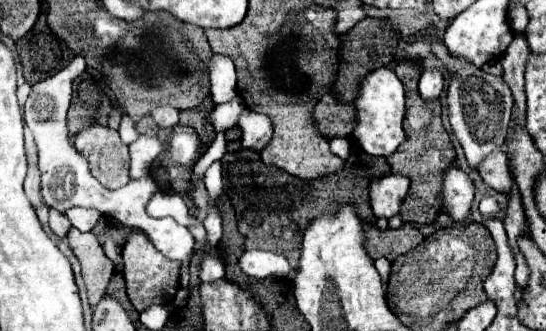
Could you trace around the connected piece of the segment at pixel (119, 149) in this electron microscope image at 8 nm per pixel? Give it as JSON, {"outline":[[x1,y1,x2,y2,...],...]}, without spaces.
{"outline":[[91,125,75,137,73,145,89,161,93,177,103,187,113,191,127,185,129,149,123,145,115,129]]}

